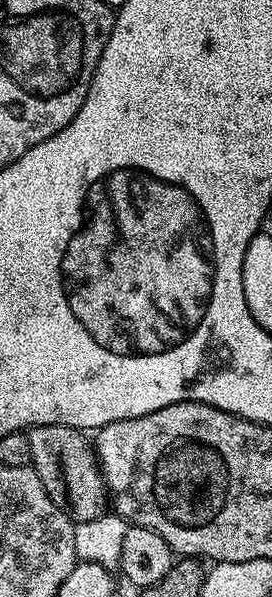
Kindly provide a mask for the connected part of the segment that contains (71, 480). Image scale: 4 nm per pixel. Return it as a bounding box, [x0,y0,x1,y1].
[26,425,108,522]

